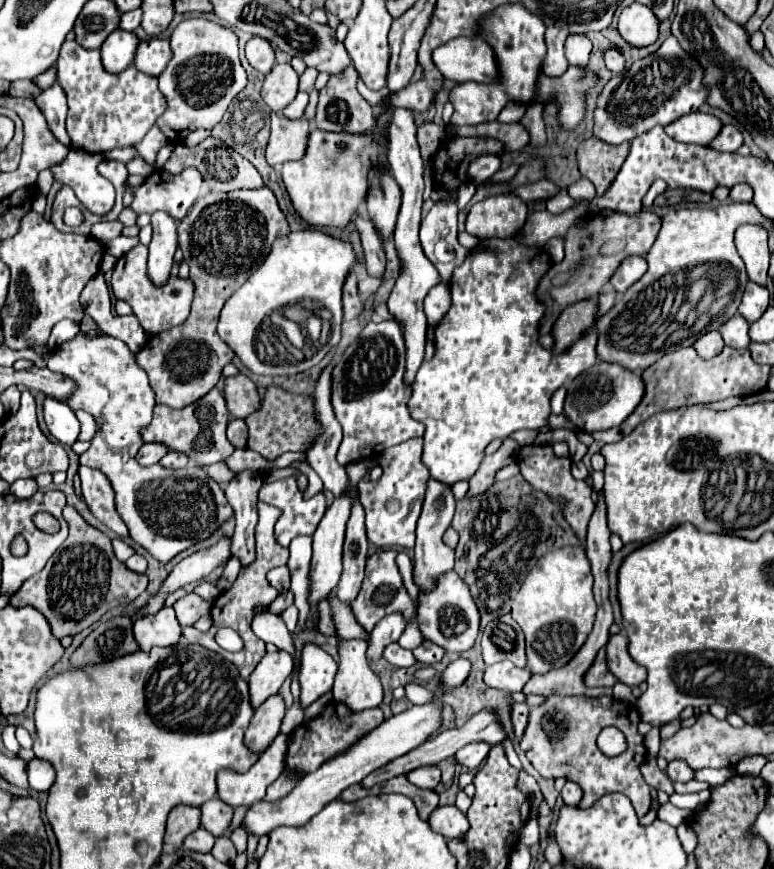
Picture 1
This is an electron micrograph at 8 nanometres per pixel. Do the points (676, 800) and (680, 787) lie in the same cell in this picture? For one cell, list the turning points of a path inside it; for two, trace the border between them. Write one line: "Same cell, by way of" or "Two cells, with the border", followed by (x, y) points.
Two cells, with the border (674, 793), (685, 795), (697, 793), (708, 789)

